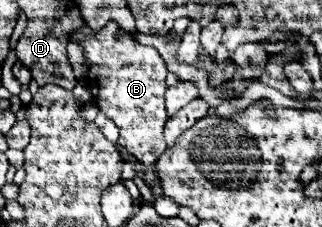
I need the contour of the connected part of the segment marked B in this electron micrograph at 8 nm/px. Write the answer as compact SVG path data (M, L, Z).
M84 22L76 32L72 32L70 44L78 44L82 48L82 52L84 52L84 60L86 60L86 68L88 68L88 78L86 80L88 80L88 88L90 88L90 92L94 96L96 106L110 120L114 120L114 124L120 128L118 146L122 146L138 162L142 162L146 166L152 166L158 160L160 152L166 150L166 142L164 142L162 132L164 132L164 124L168 120L166 108L164 108L166 64L164 64L162 56L158 54L158 50L152 48L152 46L142 46L126 30L122 30L116 22L108 22L100 30L92 30Z

